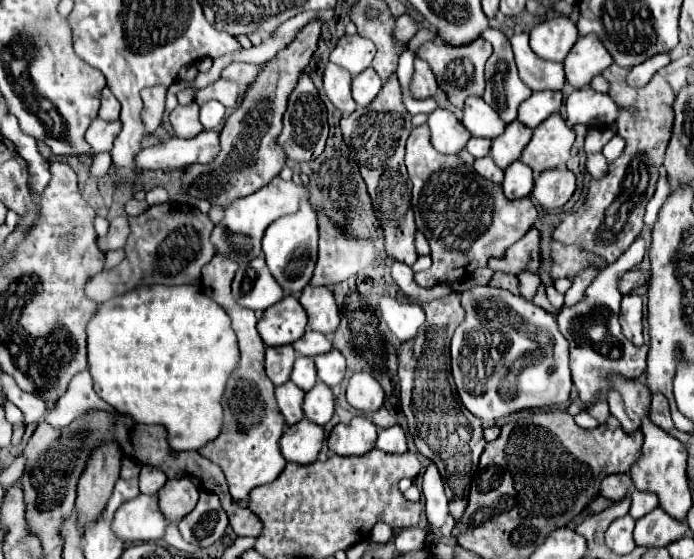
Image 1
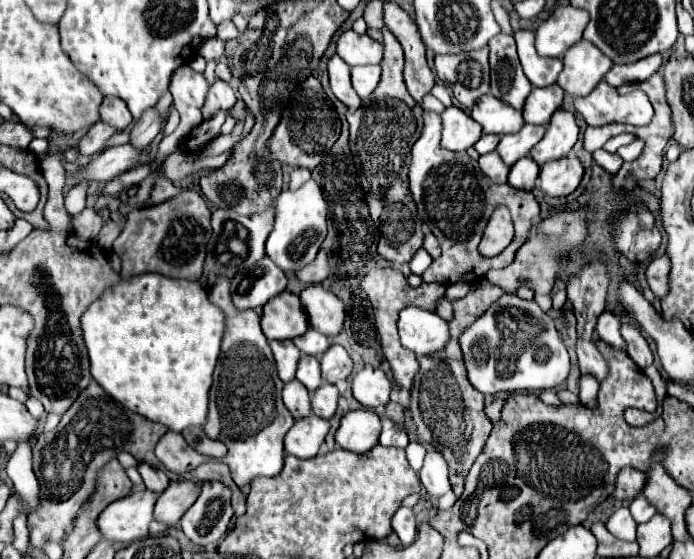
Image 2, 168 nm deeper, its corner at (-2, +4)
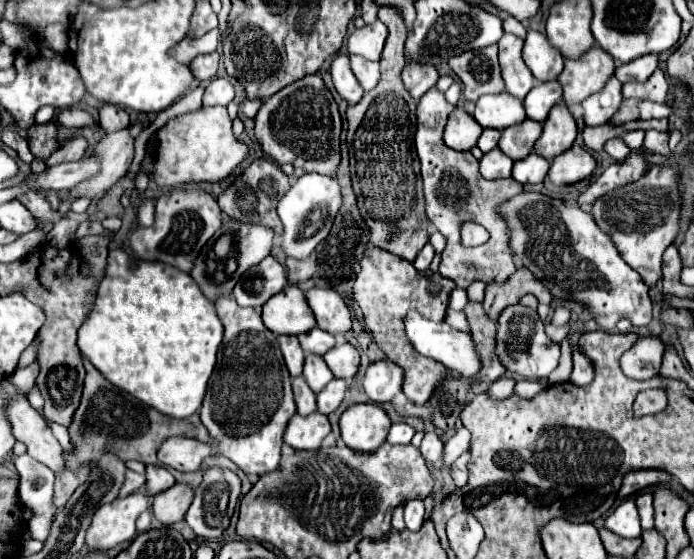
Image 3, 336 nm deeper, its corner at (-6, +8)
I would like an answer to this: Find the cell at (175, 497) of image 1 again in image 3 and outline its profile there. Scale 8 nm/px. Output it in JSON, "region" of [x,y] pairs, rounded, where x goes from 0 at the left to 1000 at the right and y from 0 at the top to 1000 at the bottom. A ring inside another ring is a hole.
{"region":[[[255,864],[220,893],[220,921],[226,932],[249,939],[255,932],[264,932],[275,896],[278,896],[278,871]]]}

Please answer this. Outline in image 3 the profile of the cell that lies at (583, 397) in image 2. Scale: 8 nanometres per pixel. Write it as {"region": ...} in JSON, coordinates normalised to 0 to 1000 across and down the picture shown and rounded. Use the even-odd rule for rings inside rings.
{"region":[[[837,628],[826,631],[826,667],[823,667],[823,685],[843,692],[857,678],[857,657],[846,635]]]}

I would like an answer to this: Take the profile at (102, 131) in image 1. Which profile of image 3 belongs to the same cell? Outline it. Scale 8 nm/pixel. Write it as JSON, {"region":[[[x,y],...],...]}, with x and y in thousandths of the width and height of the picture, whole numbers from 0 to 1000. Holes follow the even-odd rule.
{"region":[[[108,245],[108,249],[99,249],[97,256],[91,256],[85,267],[79,267],[73,274],[73,281],[65,288],[71,299],[82,295],[82,292],[91,292],[91,288],[114,288],[128,267],[128,256],[122,245]]]}

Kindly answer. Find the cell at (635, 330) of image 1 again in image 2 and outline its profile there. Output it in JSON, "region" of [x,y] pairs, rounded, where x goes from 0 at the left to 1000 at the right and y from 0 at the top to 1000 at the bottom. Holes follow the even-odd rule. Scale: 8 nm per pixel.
{"region":[[[898,581],[895,585],[895,599],[901,606],[901,617],[903,617],[903,631],[906,639],[924,657],[935,657],[941,649],[941,631],[929,610],[929,603],[924,599],[924,592],[912,581]]]}

